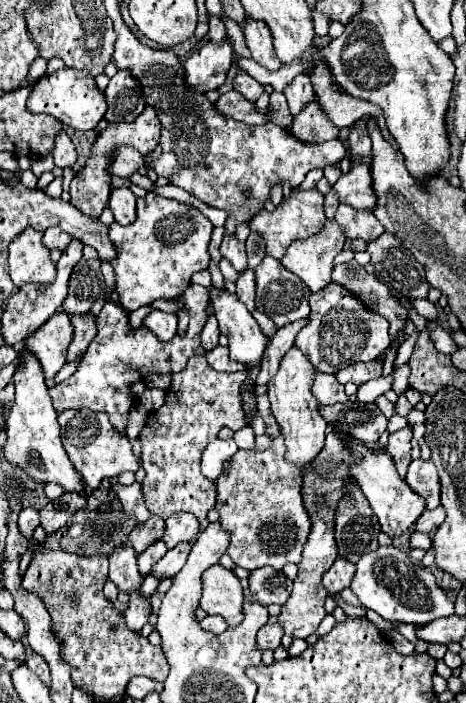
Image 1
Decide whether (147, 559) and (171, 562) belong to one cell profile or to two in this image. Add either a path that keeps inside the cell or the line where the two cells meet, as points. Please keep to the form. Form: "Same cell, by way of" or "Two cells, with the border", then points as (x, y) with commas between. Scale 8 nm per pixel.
Two cells, with the border (152, 574), (153, 566), (159, 561), (159, 558), (162, 558), (169, 550)

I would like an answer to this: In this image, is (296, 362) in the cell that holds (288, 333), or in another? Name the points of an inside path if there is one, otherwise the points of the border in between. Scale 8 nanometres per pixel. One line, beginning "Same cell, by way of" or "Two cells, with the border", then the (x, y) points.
Two cells, with the border (268, 386), (268, 381), (272, 380), (272, 377), (277, 373), (277, 370), (279, 369), (280, 359), (283, 359), (286, 356), (286, 353), (295, 344)

